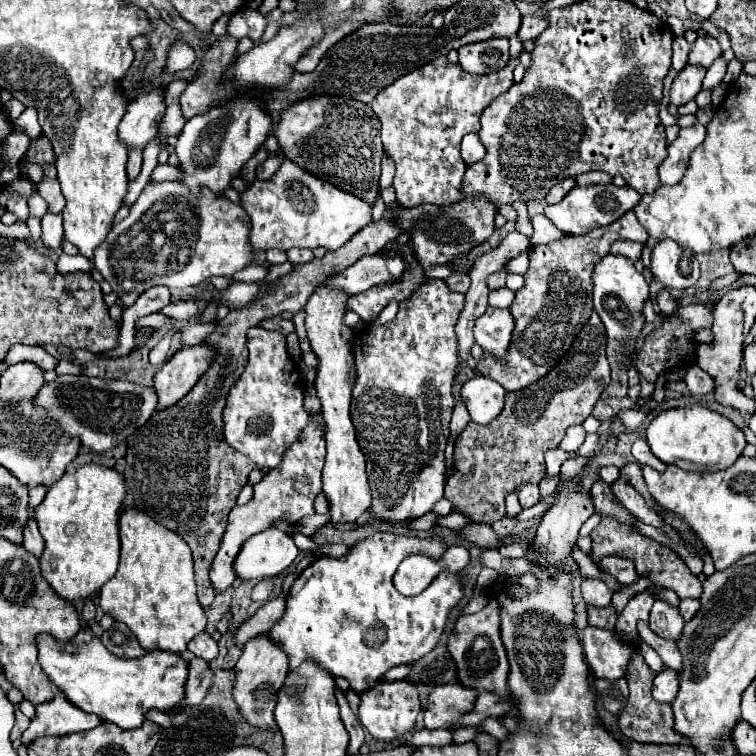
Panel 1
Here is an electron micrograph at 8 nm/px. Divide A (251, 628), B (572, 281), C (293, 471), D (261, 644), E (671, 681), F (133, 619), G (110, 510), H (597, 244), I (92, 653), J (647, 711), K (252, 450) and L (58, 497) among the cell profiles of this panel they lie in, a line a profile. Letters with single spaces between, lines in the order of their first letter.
A
B H
C
D
E
F
G L
I
J
K

